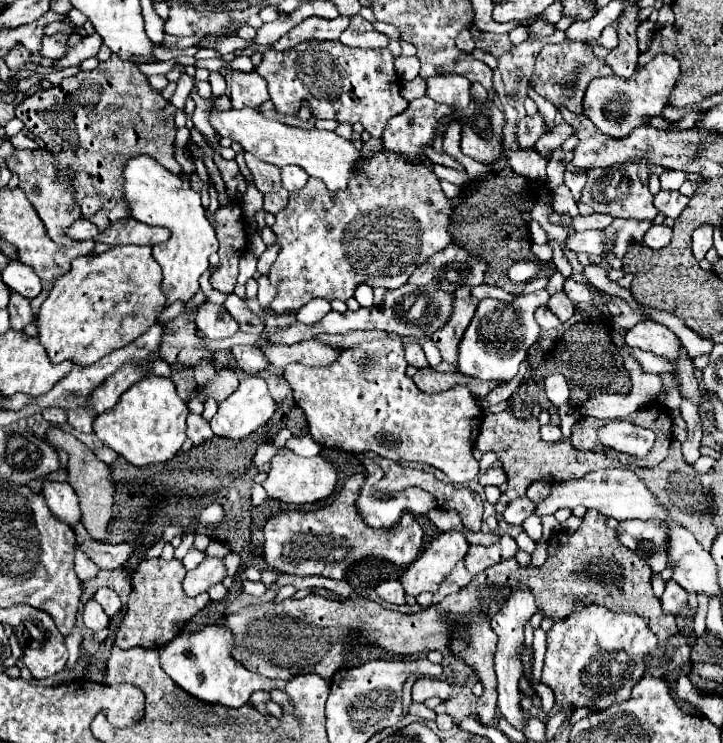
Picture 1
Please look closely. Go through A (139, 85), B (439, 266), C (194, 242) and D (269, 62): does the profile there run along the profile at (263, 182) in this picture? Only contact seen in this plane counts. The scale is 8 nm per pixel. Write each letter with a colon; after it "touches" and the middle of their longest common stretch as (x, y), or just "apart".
A: apart
B: apart
C: apart
D: apart

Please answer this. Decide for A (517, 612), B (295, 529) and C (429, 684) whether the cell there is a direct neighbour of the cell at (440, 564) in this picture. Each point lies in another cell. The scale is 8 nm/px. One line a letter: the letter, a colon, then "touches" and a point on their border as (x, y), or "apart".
A: apart
B: touches (412, 561)
C: apart

